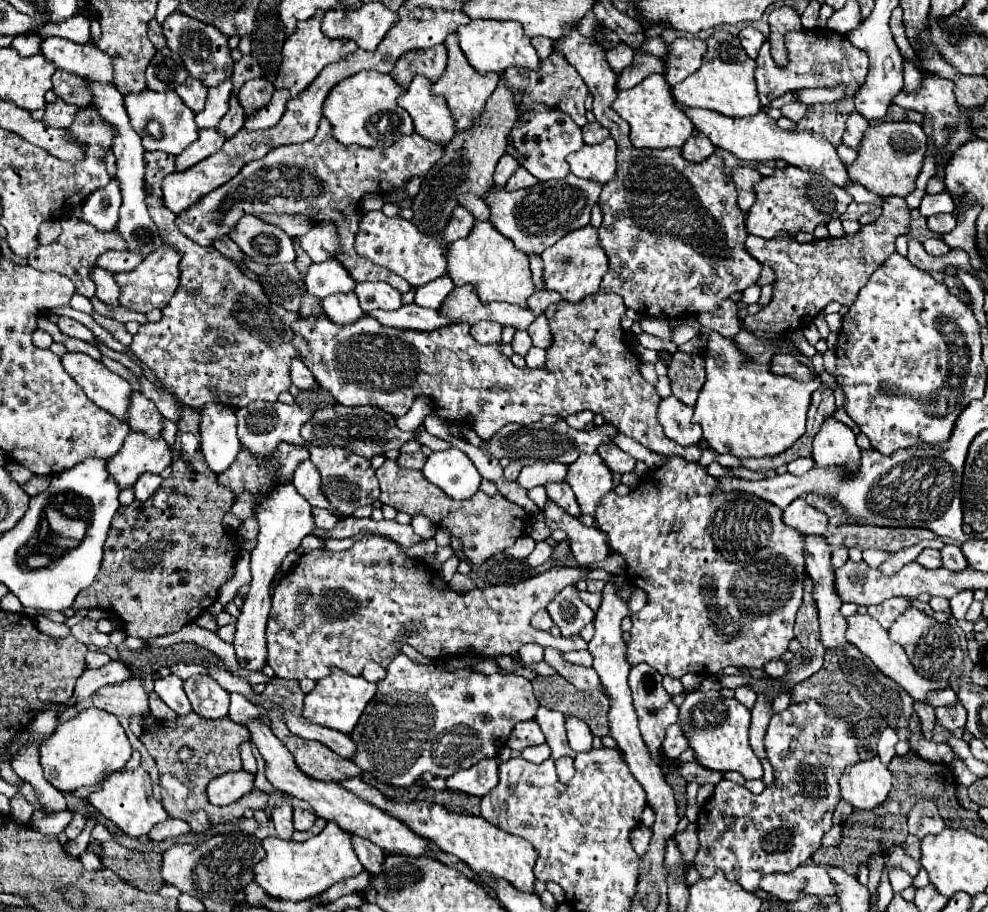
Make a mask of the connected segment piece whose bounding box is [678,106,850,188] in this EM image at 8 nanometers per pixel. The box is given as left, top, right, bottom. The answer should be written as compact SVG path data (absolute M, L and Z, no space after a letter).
M684 106L682 108L696 130L700 130L704 136L710 138L710 142L722 150L732 152L740 160L754 160L754 162L766 162L766 160L784 160L790 166L796 166L800 170L812 170L816 174L826 176L832 184L844 188L850 184L846 166L838 158L834 146L822 138L820 134L810 134L810 132L784 132L776 126L776 120L772 120L766 112L758 112L750 118L722 118L718 112L712 110L690 110Z

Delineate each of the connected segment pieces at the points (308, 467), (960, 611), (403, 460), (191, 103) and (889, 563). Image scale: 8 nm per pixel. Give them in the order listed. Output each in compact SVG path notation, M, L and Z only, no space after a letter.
M304 460L304 462L296 468L292 484L296 486L298 494L302 494L302 496L310 502L310 506L326 508L326 510L330 510L332 514L336 514L338 518L344 518L344 514L338 514L338 510L334 510L334 506L330 506L330 504L326 502L326 496L322 494L322 488L320 488L318 468L316 468L310 460Z
M960 592L954 598L950 598L950 610L952 610L952 618L962 620L968 612L968 606L972 602L972 592Z
M414 452L414 454L400 454L398 460L396 460L400 466L404 468L422 468L424 462L426 462L426 456L422 452Z
M188 78L182 86L176 88L176 92L184 100L184 104L188 108L192 108L194 112L202 112L204 110L204 102L206 102L208 88L202 86L202 82L198 82L196 78Z
M940 538L933 540L923 540L922 542L914 546L896 552L892 557L884 561L879 566L879 569L884 575L891 575L897 572L906 564L915 561L917 556L920 554L920 552L922 552L923 549L933 548L941 550L944 545L944 542L942 542Z

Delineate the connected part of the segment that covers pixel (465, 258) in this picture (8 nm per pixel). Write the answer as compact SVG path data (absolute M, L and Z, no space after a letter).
M474 220L470 234L448 246L448 276L452 278L454 286L474 286L484 304L508 302L526 308L528 296L536 292L526 254L516 250L514 244L486 220Z

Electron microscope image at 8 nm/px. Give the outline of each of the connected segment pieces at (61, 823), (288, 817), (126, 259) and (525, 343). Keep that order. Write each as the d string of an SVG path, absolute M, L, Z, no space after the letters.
M38 810L32 816L32 822L28 826L50 836L50 834L60 834L70 824L70 820L72 820L72 814L68 810L64 810L60 814L48 814L48 816L42 816L42 812Z
M280 800L274 810L272 810L272 822L282 840L290 840L294 834L294 824L292 824L292 804L288 800Z
M110 250L106 254L100 254L96 260L96 266L116 274L116 272L130 272L134 270L144 258L138 258L138 254L130 254L130 250Z
M518 330L518 332L514 334L514 340L512 340L514 352L520 354L520 356L526 356L526 352L530 350L530 346L532 346L532 340L530 340L528 332L526 332L526 330Z

